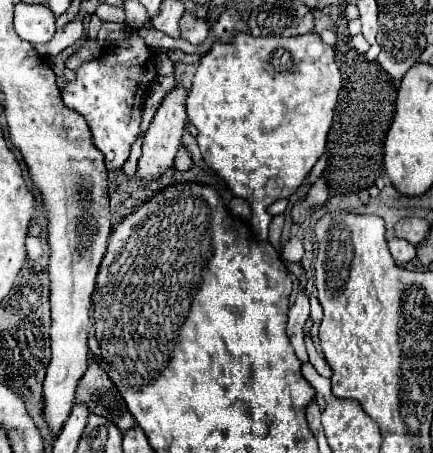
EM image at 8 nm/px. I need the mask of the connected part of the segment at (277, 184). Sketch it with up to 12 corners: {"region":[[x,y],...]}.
{"region":[[317,33],[215,43],[185,101],[251,205],[325,153],[341,73]]}

